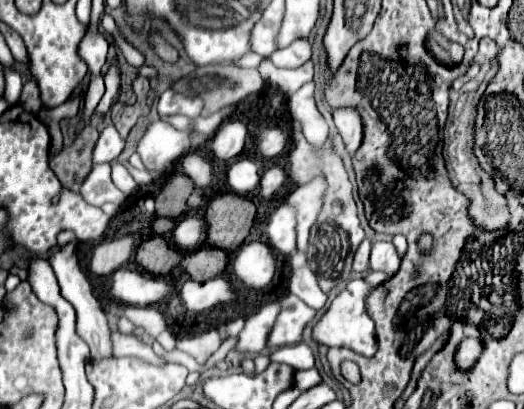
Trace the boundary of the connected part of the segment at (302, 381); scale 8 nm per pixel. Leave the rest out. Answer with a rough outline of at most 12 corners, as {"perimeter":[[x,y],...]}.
{"perimeter":[[317,368],[295,372],[301,392],[321,384]]}

